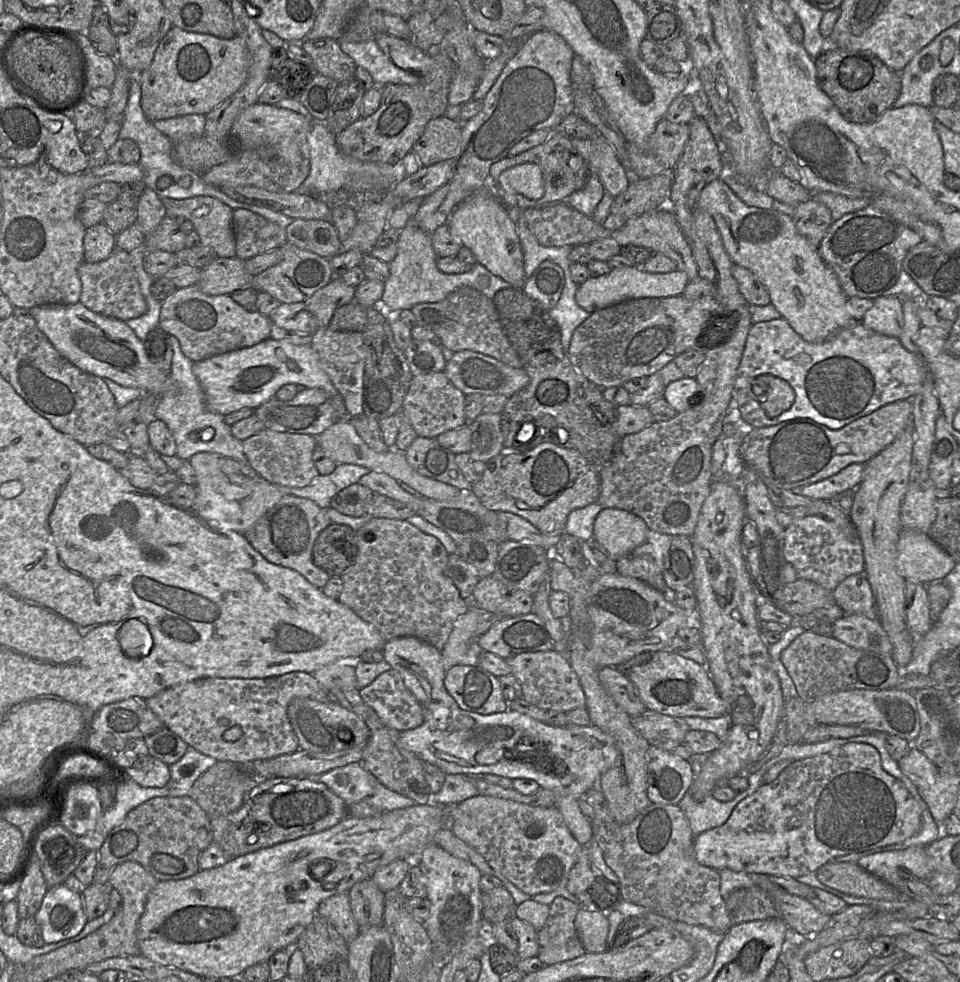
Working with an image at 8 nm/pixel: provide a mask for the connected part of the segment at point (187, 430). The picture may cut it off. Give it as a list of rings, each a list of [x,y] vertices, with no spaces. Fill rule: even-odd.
[[[171,336],[170,343],[173,349],[171,388],[160,395],[154,415],[156,419],[165,422],[171,431],[177,446],[176,456],[189,461],[196,453],[212,452],[248,463],[243,451],[243,441],[232,435],[231,426],[224,422],[225,415],[214,413],[207,408],[204,391],[192,371],[194,362],[183,354],[176,337]]]

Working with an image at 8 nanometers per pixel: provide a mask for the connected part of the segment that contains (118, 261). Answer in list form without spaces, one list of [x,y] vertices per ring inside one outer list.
[[[115,249],[103,261],[97,263],[84,261],[78,267],[78,275],[82,284],[80,302],[89,310],[122,321],[137,318],[146,312],[147,303],[141,293],[129,252]]]

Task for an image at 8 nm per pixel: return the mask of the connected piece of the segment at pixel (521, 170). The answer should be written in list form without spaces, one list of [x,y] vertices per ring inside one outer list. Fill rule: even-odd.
[[[523,163],[502,171],[498,181],[509,194],[521,194],[537,200],[544,195],[541,169],[534,163]]]

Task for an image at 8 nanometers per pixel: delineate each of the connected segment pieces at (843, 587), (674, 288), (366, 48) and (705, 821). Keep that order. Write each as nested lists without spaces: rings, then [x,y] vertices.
[[[865,573],[844,579],[833,591],[833,597],[845,614],[873,616],[875,613],[875,599]]]
[[[641,266],[616,267],[607,274],[588,278],[580,284],[575,294],[575,301],[581,308],[591,314],[628,299],[680,296],[688,282],[688,275],[678,269],[667,273],[649,273],[643,270]]]
[[[340,40],[339,45],[357,66],[361,66],[369,72],[376,86],[415,85],[421,81],[421,76],[396,66],[374,40],[362,42]]]
[[[688,791],[678,806],[689,820],[694,841],[697,835],[723,825],[737,804],[744,799],[745,791],[736,794],[728,802],[718,801],[712,796],[707,796],[702,801],[696,801]]]

